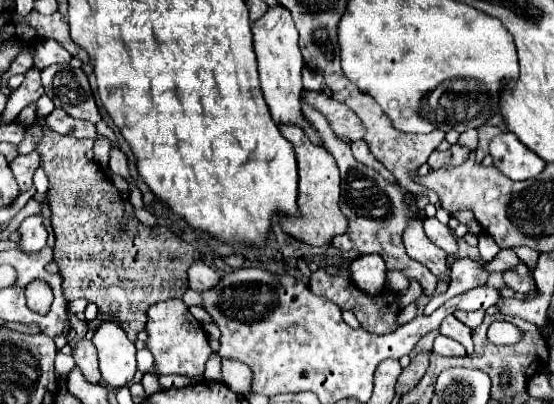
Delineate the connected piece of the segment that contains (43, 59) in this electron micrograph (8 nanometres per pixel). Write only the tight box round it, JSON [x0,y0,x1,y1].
[33,39,71,71]

